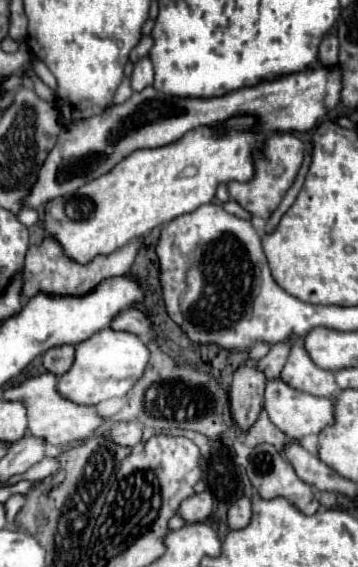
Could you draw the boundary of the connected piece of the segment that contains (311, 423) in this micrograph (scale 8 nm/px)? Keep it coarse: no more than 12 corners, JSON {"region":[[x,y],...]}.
{"region":[[265,386],[263,410],[289,438],[333,422],[333,400]]}

